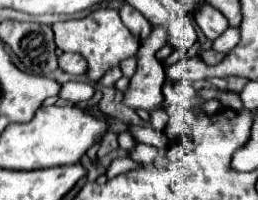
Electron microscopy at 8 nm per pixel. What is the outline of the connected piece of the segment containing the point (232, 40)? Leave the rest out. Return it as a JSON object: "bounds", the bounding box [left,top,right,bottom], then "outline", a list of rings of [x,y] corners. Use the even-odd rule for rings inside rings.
{"bounds":[212,29,238,53],"outline":[[[226,29],[216,41],[214,41],[214,45],[212,45],[212,49],[214,51],[218,51],[218,53],[228,53],[232,47],[236,47],[236,43],[238,43],[238,29]]]}

